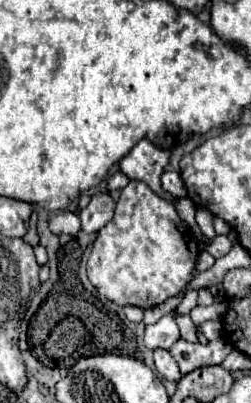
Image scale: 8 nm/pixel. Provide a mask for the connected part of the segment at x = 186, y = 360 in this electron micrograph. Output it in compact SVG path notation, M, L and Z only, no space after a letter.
M178 339L172 347L170 353L176 359L180 371L186 375L198 367L206 367L206 365L220 365L224 361L224 357L232 351L234 347L230 343L226 343L224 339L218 341L210 341L208 345L202 343L188 343L184 339Z

